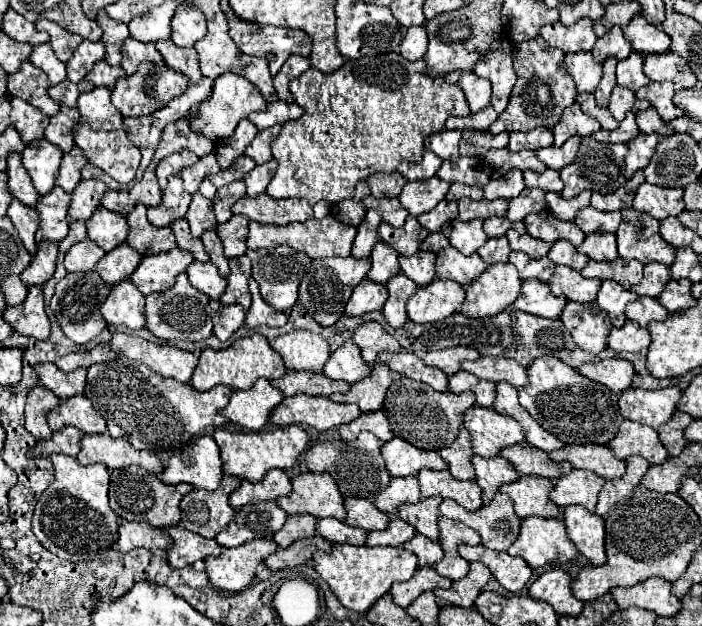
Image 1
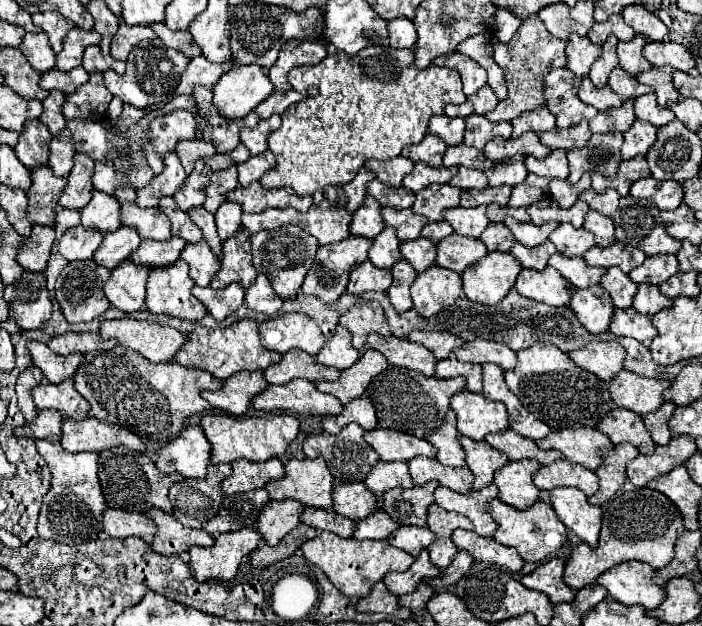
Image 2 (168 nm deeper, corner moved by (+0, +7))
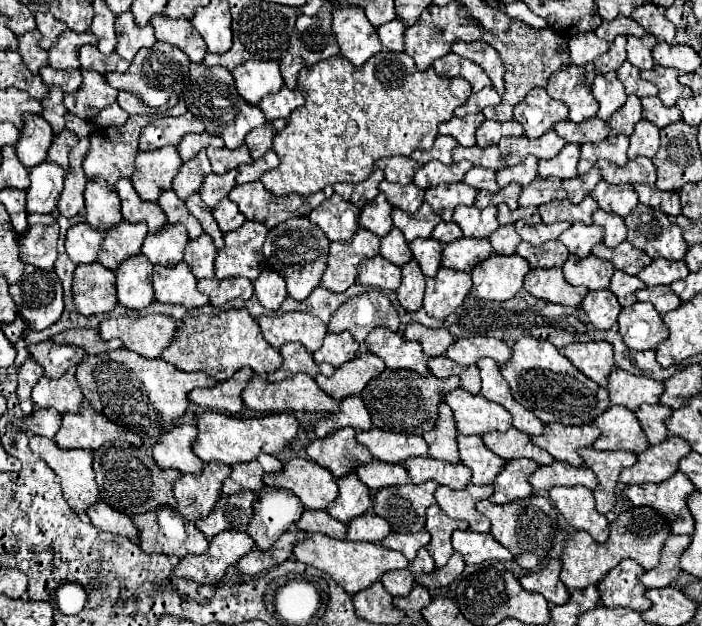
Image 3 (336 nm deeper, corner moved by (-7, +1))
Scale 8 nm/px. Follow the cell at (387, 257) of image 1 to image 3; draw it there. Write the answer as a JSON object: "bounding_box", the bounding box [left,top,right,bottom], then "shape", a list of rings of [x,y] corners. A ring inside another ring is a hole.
{"bounding_box":[381,227,411,267],"shape":[[[393,227],[385,237],[381,237],[381,257],[385,257],[387,261],[391,261],[397,267],[411,261],[411,251],[399,229]]]}

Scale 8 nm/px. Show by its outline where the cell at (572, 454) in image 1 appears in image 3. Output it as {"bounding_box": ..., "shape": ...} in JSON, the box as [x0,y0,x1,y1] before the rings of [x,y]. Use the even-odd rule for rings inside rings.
{"bounding_box":[531,423,601,467],"shape":[[[561,423],[545,425],[543,435],[531,437],[531,441],[549,451],[557,461],[565,461],[575,467],[585,467],[585,461],[579,455],[579,449],[593,447],[595,439],[601,435],[601,431],[595,425],[583,425],[583,427],[565,427]]]}

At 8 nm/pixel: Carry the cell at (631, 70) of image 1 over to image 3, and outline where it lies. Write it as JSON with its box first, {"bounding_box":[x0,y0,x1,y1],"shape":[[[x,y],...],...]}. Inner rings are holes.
{"bounding_box":[627,35,657,71],"shape":[[[645,35],[641,39],[635,37],[627,37],[627,61],[631,65],[635,65],[637,69],[647,69],[651,71],[655,67],[651,51],[655,47],[657,39],[653,35]]]}

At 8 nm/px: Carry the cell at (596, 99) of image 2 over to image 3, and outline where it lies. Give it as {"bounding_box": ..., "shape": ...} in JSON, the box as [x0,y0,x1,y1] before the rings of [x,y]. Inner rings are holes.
{"bounding_box":[591,73,627,121],"shape":[[[615,73],[597,75],[591,85],[591,93],[595,95],[595,101],[599,103],[597,117],[603,121],[607,121],[627,101],[627,93],[623,85],[619,83],[619,79],[615,77]]]}

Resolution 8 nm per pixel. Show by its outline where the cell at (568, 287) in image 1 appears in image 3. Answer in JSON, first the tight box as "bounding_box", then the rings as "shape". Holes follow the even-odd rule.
{"bounding_box":[563,255,615,291],"shape":[[[569,255],[569,259],[563,263],[565,281],[575,287],[583,285],[589,291],[609,287],[609,279],[611,279],[613,271],[615,271],[615,267],[611,261],[597,259],[595,255],[589,255],[585,259],[581,259],[577,255]]]}

